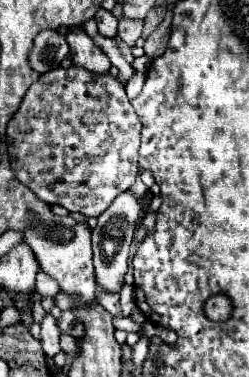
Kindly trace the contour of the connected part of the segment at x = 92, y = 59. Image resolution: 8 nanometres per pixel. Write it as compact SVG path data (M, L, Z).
M74 28L66 36L66 40L70 44L70 54L72 54L74 66L82 66L88 72L96 72L96 74L108 74L108 70L112 66L108 56L88 38L88 34L82 28Z

